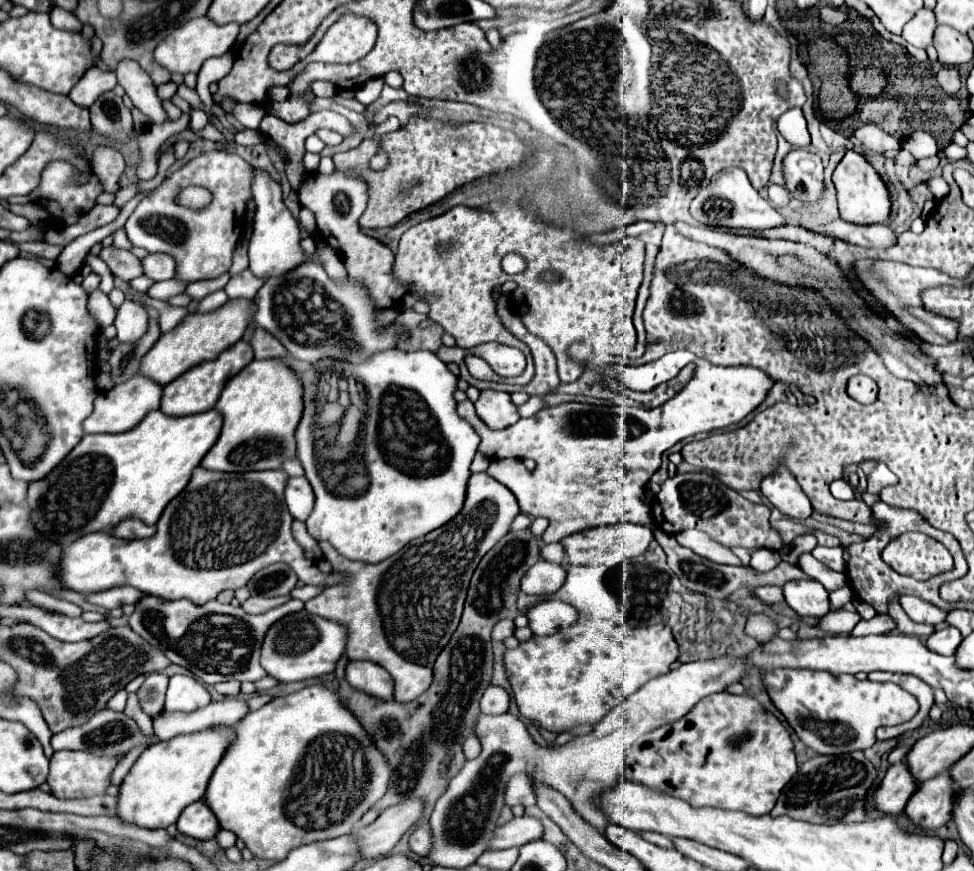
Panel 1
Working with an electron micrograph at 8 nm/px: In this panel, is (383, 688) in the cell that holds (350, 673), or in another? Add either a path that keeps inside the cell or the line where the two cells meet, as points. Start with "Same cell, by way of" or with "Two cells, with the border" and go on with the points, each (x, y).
Same cell, by way of (367, 674)

